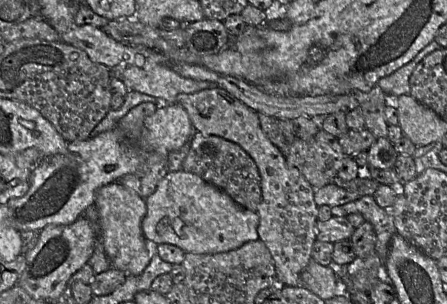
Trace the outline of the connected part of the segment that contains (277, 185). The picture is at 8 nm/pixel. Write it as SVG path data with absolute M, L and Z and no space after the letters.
M210 87L192 94L180 94L176 103L181 105L190 118L195 131L207 135L215 135L241 146L255 161L261 176L262 198L257 209L259 216L259 239L269 249L275 263L276 276L286 286L301 286L301 273L311 260L313 244L317 240L316 224L318 208L314 200L315 188L307 181L300 170L290 165L279 148L266 136L261 128L259 113L248 107L242 101L219 87Z

